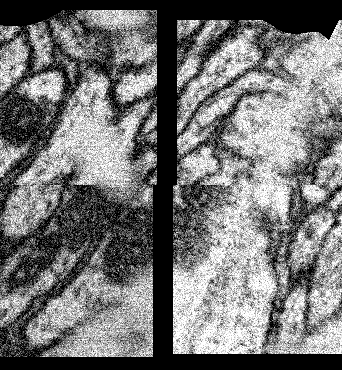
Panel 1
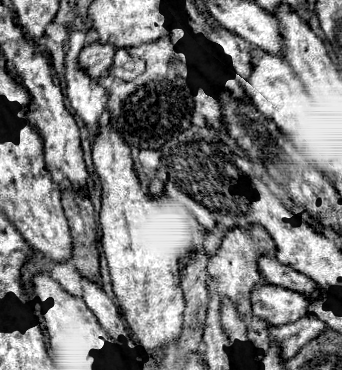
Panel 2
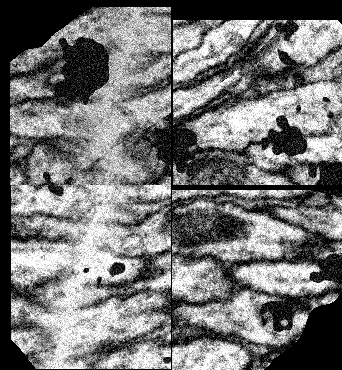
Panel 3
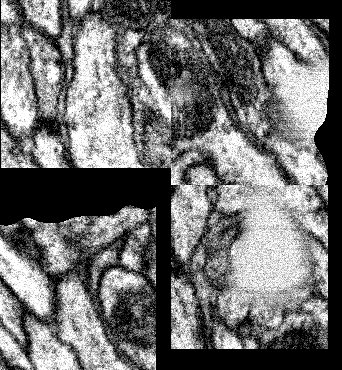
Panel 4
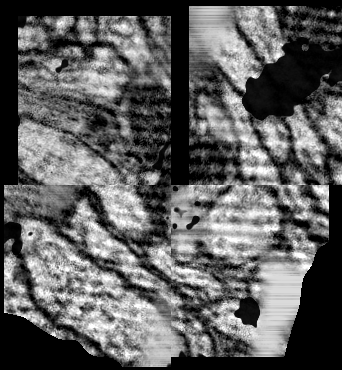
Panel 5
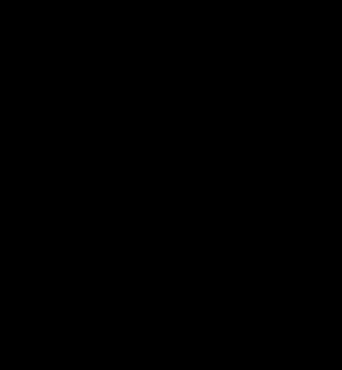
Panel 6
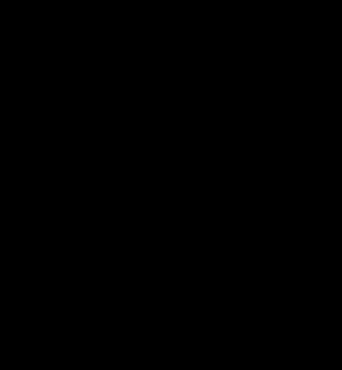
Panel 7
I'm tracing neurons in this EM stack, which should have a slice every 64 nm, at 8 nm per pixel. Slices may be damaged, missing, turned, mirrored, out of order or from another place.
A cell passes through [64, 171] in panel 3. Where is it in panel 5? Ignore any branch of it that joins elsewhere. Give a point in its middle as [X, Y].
[184, 246]

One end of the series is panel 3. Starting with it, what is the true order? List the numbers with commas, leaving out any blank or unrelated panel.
3, 1, 4, 2, 5

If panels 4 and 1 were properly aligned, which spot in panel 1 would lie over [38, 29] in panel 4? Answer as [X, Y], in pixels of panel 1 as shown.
[314, 218]

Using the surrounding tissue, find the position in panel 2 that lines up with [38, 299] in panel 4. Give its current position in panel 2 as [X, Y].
[251, 23]

